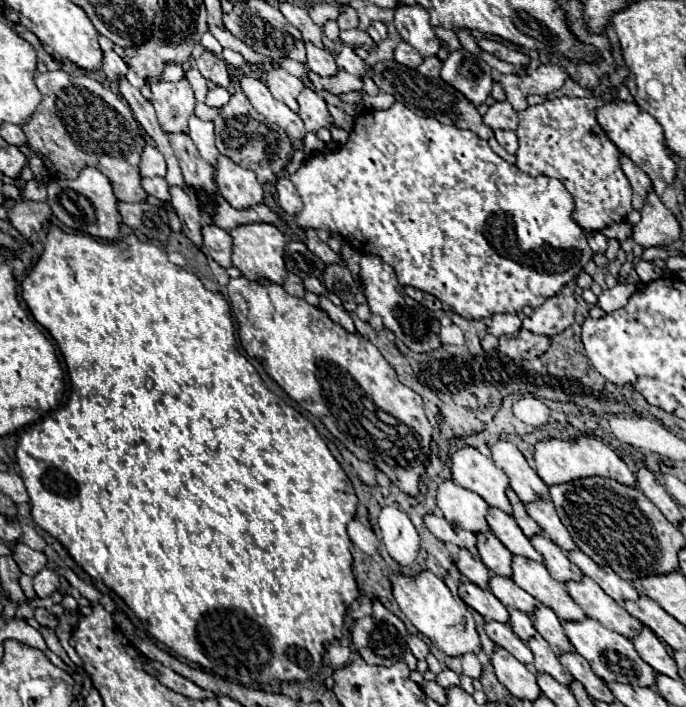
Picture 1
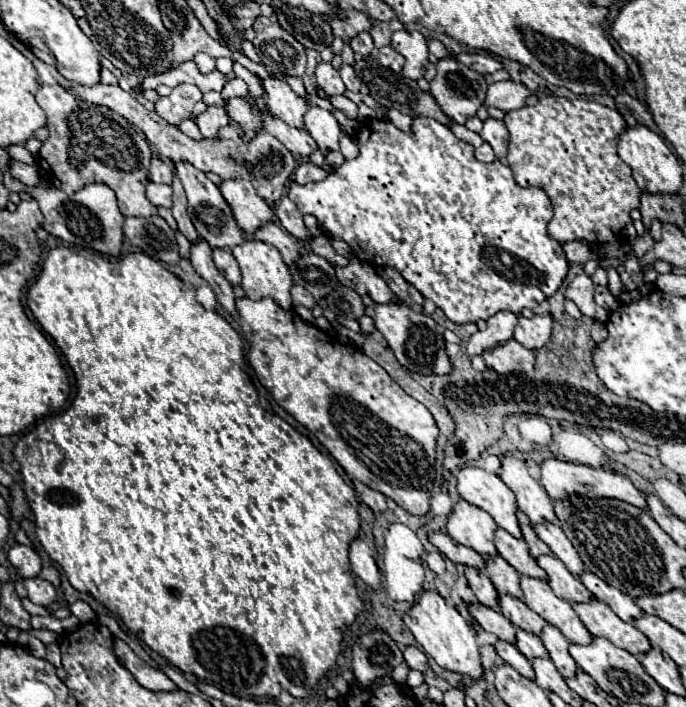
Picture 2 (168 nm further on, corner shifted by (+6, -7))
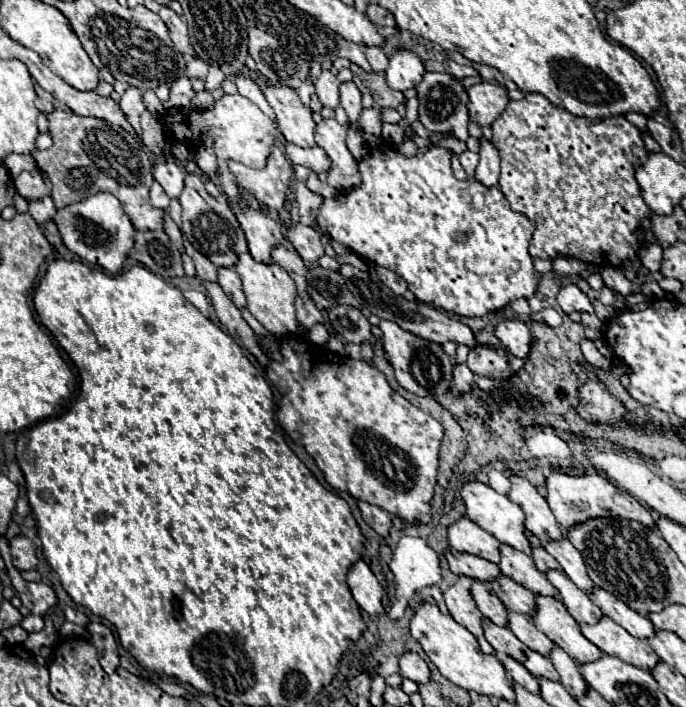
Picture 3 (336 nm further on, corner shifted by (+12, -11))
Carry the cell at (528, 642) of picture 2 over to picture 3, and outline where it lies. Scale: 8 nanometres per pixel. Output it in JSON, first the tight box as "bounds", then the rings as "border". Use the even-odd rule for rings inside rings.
{"bounds":[524,649,558,681],"border":[[[526,649],[524,667],[528,667],[528,671],[532,671],[532,675],[536,675],[536,677],[546,677],[546,679],[558,681],[558,675],[556,675],[556,669],[552,667],[552,663],[544,655],[540,655],[532,649]]]}

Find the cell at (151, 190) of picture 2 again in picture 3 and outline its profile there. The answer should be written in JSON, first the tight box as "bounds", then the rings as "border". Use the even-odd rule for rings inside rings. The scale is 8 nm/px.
{"bounds":[150,181,168,209],"border":[[[154,181],[154,185],[150,187],[150,203],[152,203],[152,207],[156,207],[156,209],[168,209],[168,195],[164,193],[164,189],[160,187],[160,183],[156,183]]]}

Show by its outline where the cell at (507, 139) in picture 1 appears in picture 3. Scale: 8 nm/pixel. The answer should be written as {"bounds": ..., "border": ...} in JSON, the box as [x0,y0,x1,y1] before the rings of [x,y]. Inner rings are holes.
{"bounds":[460,151,480,177],"border":[[[464,151],[464,153],[460,153],[460,163],[462,163],[462,167],[464,167],[464,171],[468,173],[468,177],[472,177],[474,175],[474,171],[476,171],[476,165],[478,165],[478,161],[480,161],[480,157],[478,157],[478,153],[472,153],[472,151]]]}

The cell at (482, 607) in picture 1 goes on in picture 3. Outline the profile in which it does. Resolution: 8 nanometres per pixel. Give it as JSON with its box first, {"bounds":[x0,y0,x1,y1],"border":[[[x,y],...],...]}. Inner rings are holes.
{"bounds":[482,619,524,661],"border":[[[482,619],[482,629],[484,629],[484,637],[486,641],[494,647],[496,653],[500,655],[510,655],[514,659],[524,661],[524,643],[508,629],[508,627],[500,627],[494,625],[490,619]]]}

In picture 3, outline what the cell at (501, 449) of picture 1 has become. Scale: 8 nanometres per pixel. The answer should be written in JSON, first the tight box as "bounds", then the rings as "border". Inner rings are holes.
{"bounds":[508,475,562,543],"border":[[[510,475],[510,483],[512,483],[512,489],[510,489],[508,497],[516,505],[520,505],[520,509],[524,511],[526,529],[532,531],[542,543],[546,543],[548,539],[560,539],[562,531],[546,503],[546,499],[530,485],[530,481],[520,475]]]}

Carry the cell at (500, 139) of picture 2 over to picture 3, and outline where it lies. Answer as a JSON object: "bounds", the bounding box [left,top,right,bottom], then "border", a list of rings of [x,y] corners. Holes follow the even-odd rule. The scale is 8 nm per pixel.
{"bounds":[476,141,500,185],"border":[[[482,141],[480,145],[480,163],[476,167],[476,179],[484,185],[498,185],[500,175],[500,153],[492,141]]]}

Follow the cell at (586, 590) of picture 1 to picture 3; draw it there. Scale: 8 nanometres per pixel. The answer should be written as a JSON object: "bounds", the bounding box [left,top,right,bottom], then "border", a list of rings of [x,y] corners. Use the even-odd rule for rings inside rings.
{"bounds":[580,617,658,669],"border":[[[602,617],[596,625],[582,623],[580,631],[604,653],[620,655],[620,659],[628,659],[628,663],[636,663],[636,667],[652,669],[658,663],[658,655],[648,647],[646,641],[632,637],[610,617]]]}

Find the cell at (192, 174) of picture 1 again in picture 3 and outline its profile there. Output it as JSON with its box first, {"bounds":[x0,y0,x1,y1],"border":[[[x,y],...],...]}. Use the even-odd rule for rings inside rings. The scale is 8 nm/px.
{"bounds":[178,173,248,267],"border":[[[186,173],[184,191],[178,197],[178,201],[182,205],[182,227],[184,227],[188,241],[200,253],[204,253],[214,265],[232,267],[236,263],[236,255],[240,255],[240,251],[248,251],[244,233],[240,229],[240,223],[236,221],[236,215],[232,213],[230,205],[226,201],[218,201],[212,195],[208,195],[208,191],[204,189],[204,183],[198,175]]]}

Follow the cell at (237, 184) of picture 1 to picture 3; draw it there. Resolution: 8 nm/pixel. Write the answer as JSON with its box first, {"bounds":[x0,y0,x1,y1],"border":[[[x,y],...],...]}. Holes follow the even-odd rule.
{"bounds":[236,205,284,263],"border":[[[244,205],[242,209],[236,211],[238,223],[248,239],[248,249],[250,255],[256,261],[270,263],[270,249],[278,243],[284,243],[284,235],[280,225],[262,209],[254,209],[250,205]]]}

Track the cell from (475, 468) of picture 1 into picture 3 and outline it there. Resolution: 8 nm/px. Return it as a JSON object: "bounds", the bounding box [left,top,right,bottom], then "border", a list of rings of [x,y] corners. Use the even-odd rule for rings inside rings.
{"bounds":[460,481,530,555],"border":[[[466,481],[460,495],[464,499],[466,517],[468,519],[472,519],[474,523],[478,523],[488,533],[492,533],[500,543],[508,543],[514,549],[524,551],[524,553],[530,555],[530,543],[524,537],[524,513],[522,513],[522,509],[514,501],[510,501],[506,495],[496,493],[490,485],[480,483],[480,481]]]}

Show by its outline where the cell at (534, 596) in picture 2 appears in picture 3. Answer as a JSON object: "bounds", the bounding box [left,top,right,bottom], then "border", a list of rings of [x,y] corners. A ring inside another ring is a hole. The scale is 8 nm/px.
{"bounds":[532,595,602,663],"border":[[[536,595],[532,623],[558,647],[562,647],[576,663],[588,663],[592,659],[600,659],[602,655],[602,651],[580,633],[574,617],[554,597]]]}

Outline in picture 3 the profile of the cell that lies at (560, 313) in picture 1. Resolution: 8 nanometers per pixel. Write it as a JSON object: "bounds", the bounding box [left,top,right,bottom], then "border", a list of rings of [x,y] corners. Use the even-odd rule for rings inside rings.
{"bounds":[496,321,532,357],"border":[[[500,321],[496,325],[496,337],[516,357],[528,357],[532,349],[532,333],[524,321]]]}

